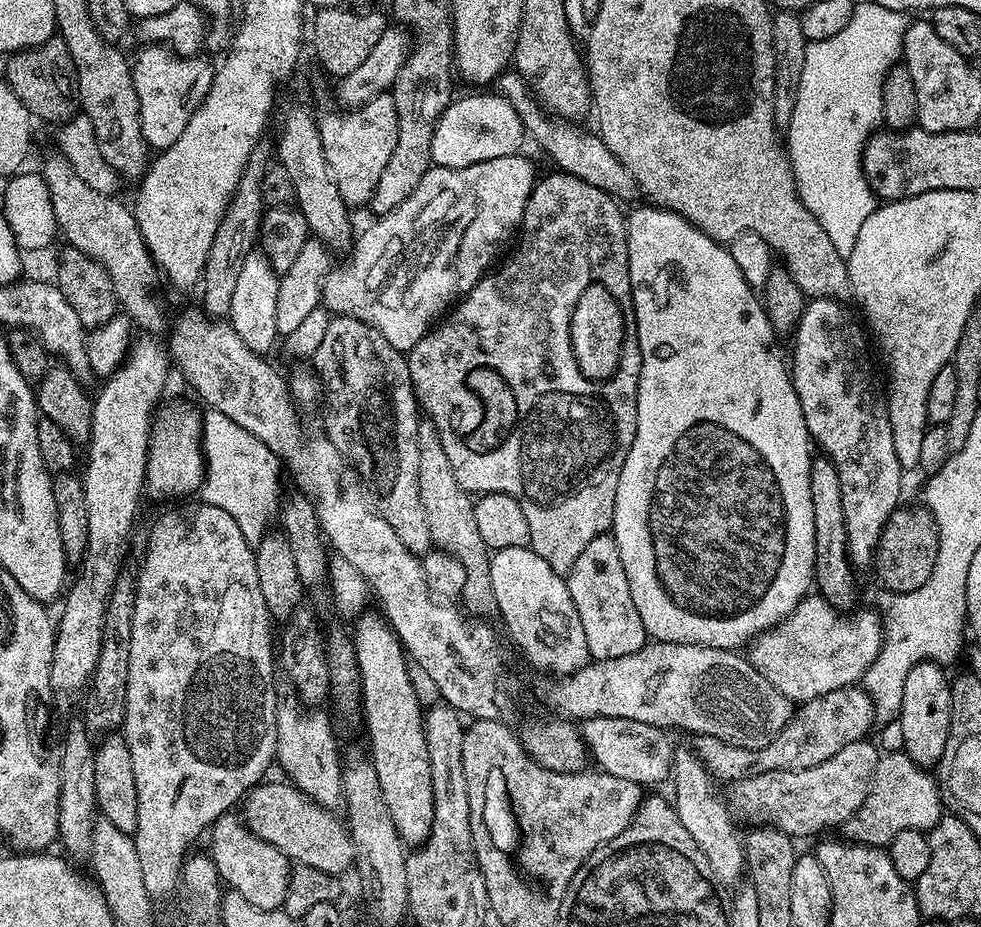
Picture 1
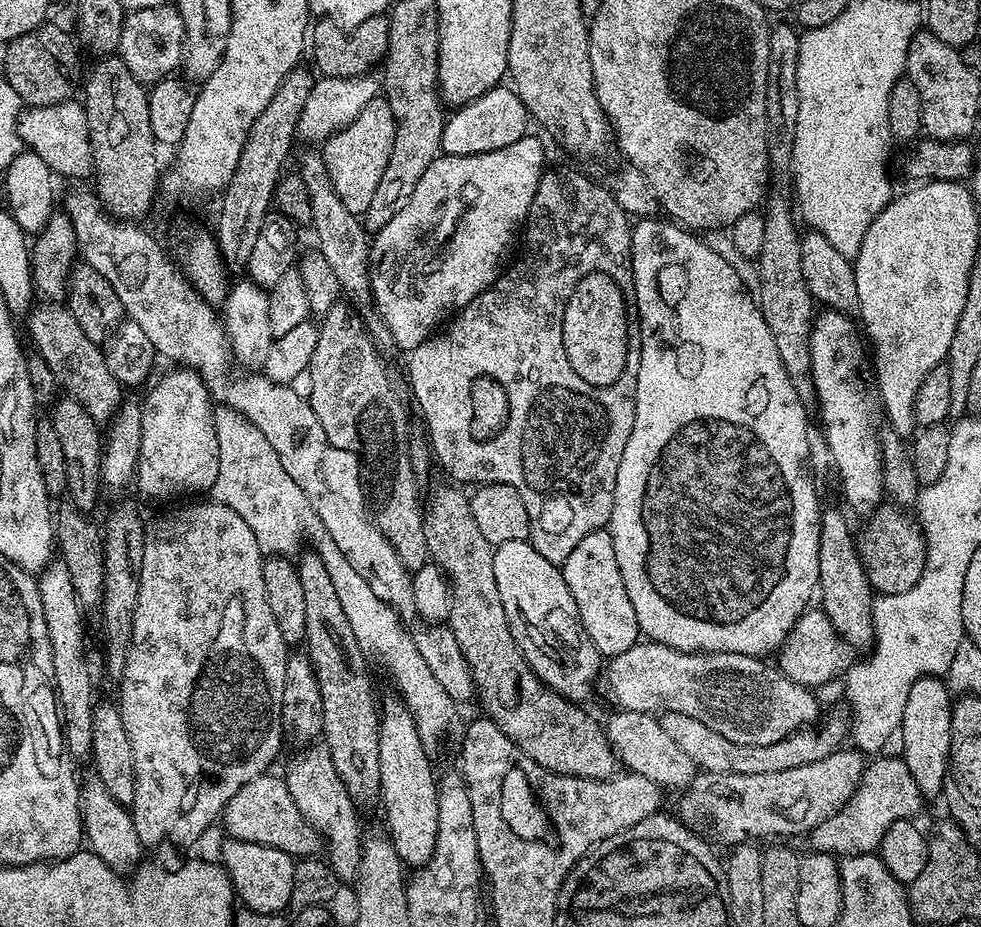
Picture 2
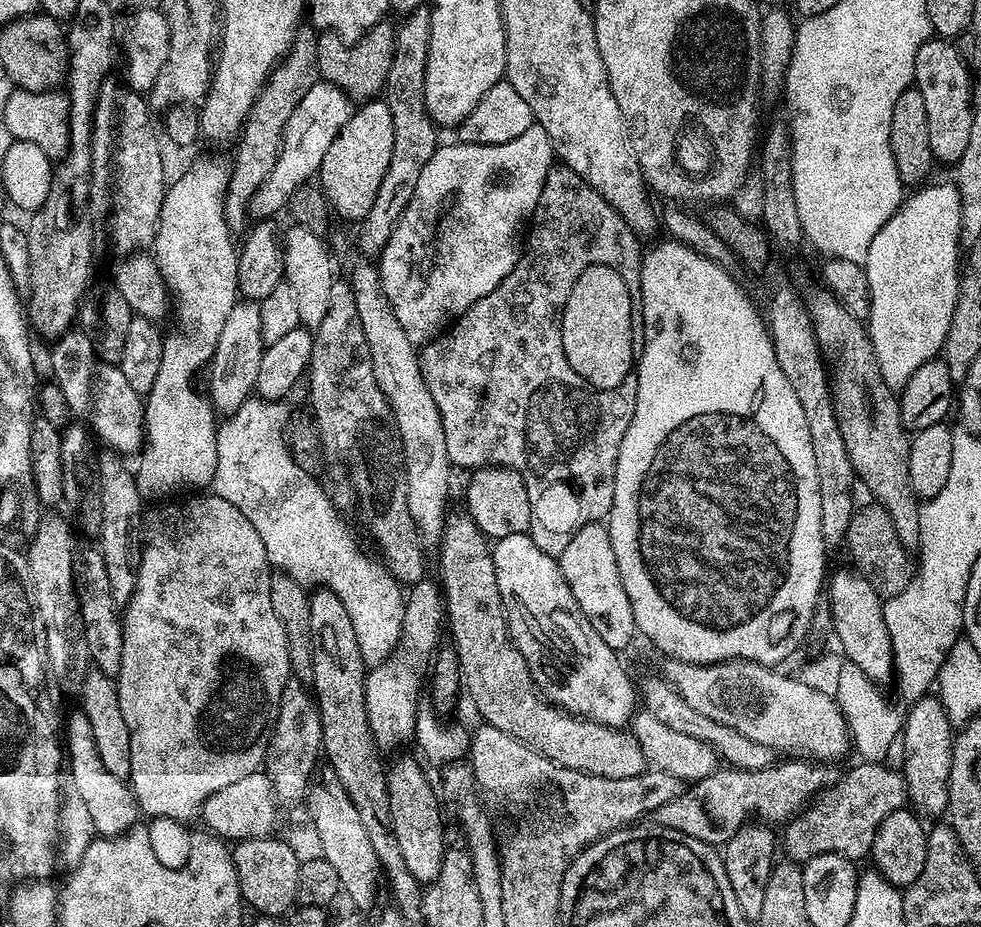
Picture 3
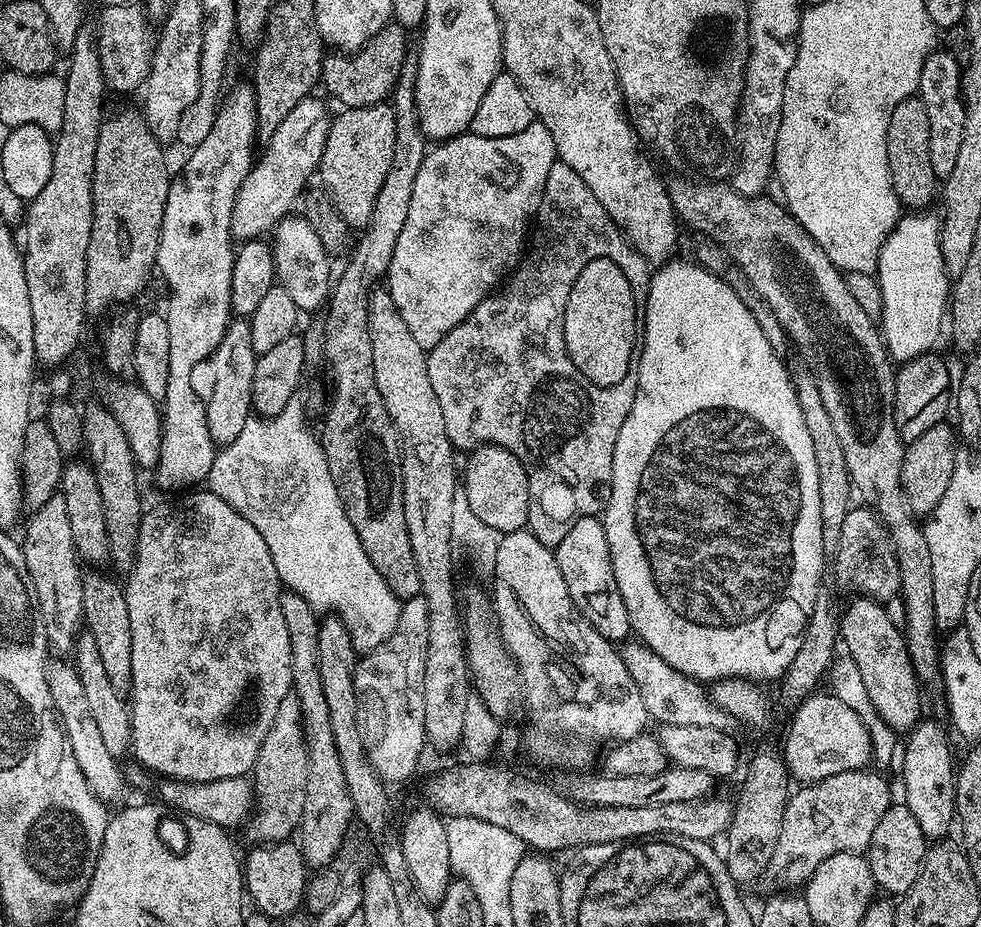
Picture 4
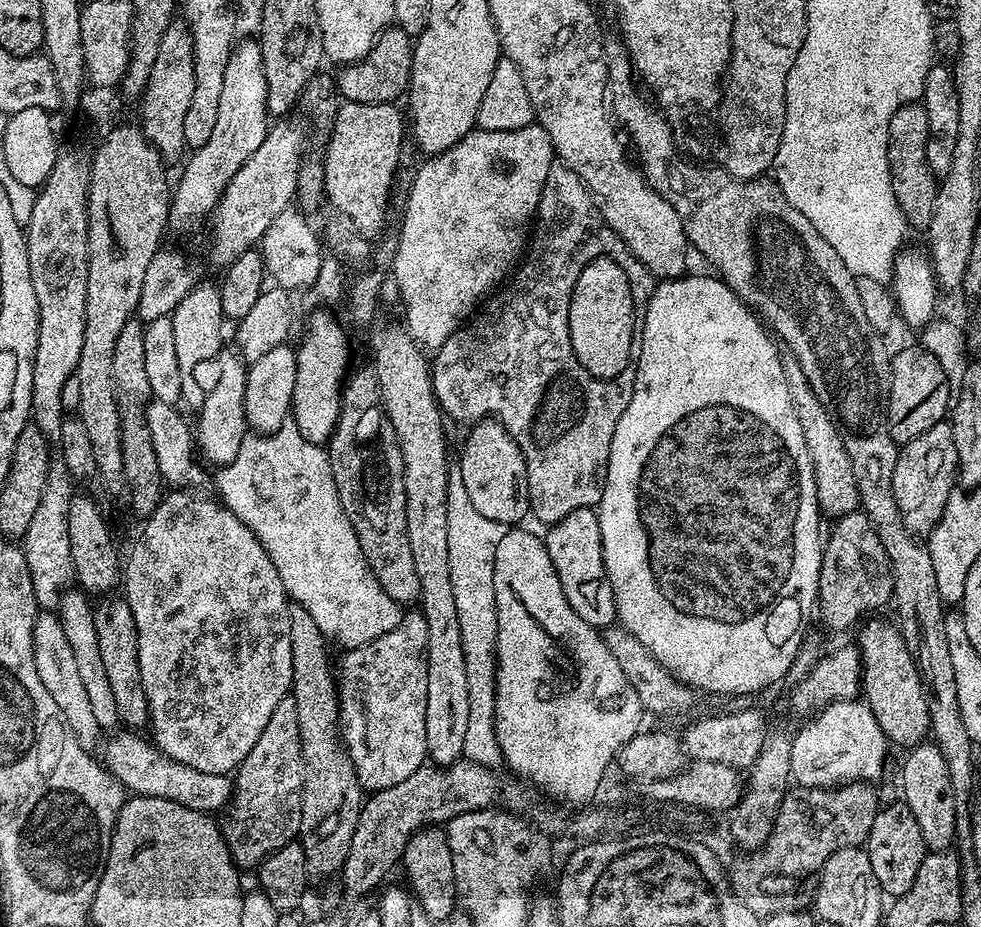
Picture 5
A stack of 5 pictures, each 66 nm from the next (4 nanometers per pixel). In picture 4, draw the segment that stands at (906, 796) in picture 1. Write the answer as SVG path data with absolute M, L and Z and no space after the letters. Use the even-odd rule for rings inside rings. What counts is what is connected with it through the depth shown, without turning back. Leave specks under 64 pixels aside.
M859 768L797 787L800 789L797 792L795 789L788 797L778 846L774 846L774 854L770 858L767 870L764 871L763 879L769 880L776 887L773 889L796 890L812 877L816 867L826 862L826 858L839 852L867 853L870 838L874 838L874 826L878 826L878 818L882 818L884 811L894 802L894 796L883 778L879 771Z

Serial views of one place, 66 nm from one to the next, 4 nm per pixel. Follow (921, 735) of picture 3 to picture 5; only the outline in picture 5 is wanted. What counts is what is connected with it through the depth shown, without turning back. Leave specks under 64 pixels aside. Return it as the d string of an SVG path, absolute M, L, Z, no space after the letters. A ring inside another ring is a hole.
M934 742L917 744L907 753L904 769L900 776L904 779L903 803L910 806L910 814L918 822L918 830L922 830L922 842L928 852L946 852L956 842L956 799L950 786L950 770L946 770L946 758L942 758L942 750Z

